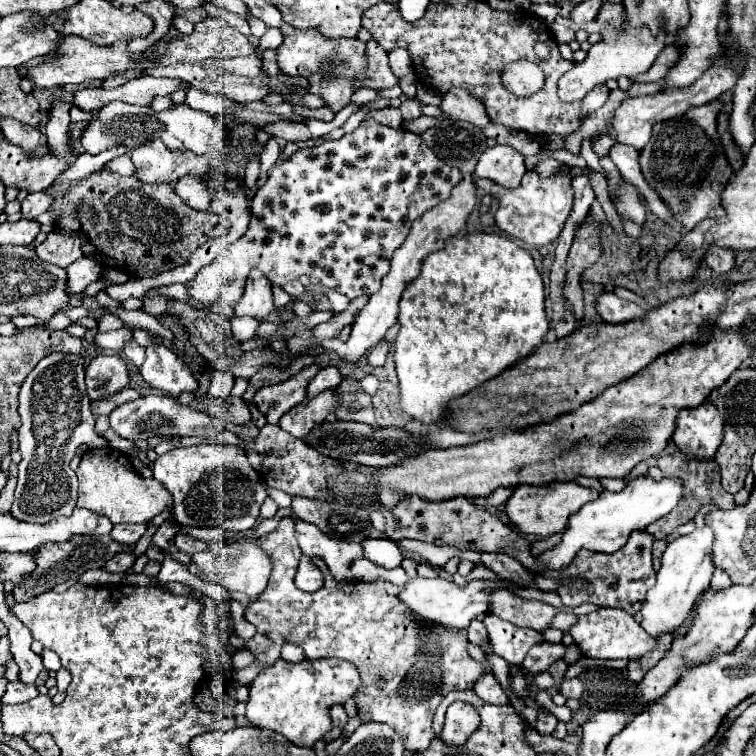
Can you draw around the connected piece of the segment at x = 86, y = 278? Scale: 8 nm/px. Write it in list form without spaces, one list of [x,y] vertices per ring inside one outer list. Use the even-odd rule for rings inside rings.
[[[80,257],[70,267],[66,267],[66,273],[68,273],[68,291],[82,293],[86,289],[86,285],[100,279],[102,267],[98,261],[90,259],[90,257]]]

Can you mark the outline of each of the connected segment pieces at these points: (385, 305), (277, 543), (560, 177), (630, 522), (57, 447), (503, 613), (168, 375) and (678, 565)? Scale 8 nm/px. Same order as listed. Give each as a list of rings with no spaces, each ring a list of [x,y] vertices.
[[[456,185],[452,189],[452,197],[448,197],[444,203],[438,203],[432,211],[426,211],[424,215],[420,215],[420,219],[416,219],[412,223],[408,239],[402,243],[402,247],[396,249],[396,253],[392,257],[390,271],[382,279],[380,291],[376,291],[370,297],[368,305],[358,313],[356,321],[352,323],[352,333],[350,333],[348,340],[343,342],[340,339],[325,339],[320,343],[321,346],[327,350],[336,351],[348,365],[352,365],[362,355],[366,355],[374,345],[378,345],[380,339],[384,339],[384,335],[388,333],[388,329],[396,323],[398,301],[402,297],[402,291],[406,289],[406,283],[416,279],[416,275],[420,273],[420,261],[424,257],[428,257],[430,253],[438,251],[448,237],[456,237],[456,235],[460,235],[464,231],[466,219],[474,211],[476,201],[478,201],[478,191],[460,191],[460,185]]]
[[[284,517],[278,529],[262,535],[258,543],[272,561],[272,575],[266,591],[246,607],[244,617],[256,625],[258,635],[264,639],[250,639],[244,643],[254,655],[254,663],[242,671],[234,671],[234,679],[242,685],[250,685],[258,675],[256,667],[272,667],[286,643],[302,647],[306,659],[346,659],[360,671],[360,689],[354,695],[360,717],[366,723],[382,721],[396,727],[396,731],[404,735],[408,751],[424,751],[432,741],[432,719],[424,713],[424,705],[410,707],[410,703],[440,703],[450,691],[472,689],[476,679],[480,679],[482,673],[486,675],[486,667],[474,661],[466,649],[466,631],[450,633],[442,627],[428,627],[428,623],[412,619],[412,613],[400,603],[400,587],[394,583],[336,583],[320,557],[312,557],[312,563],[324,573],[322,589],[314,593],[300,591],[294,585],[294,575],[302,551],[290,517]]]
[[[528,171],[518,189],[506,189],[488,179],[478,179],[478,187],[482,187],[486,193],[490,193],[498,199],[500,207],[496,211],[496,225],[504,233],[508,233],[516,239],[522,239],[524,243],[528,243],[532,247],[542,247],[560,235],[560,231],[570,215],[572,197],[574,197],[570,181],[572,179],[566,173],[558,173],[554,177],[540,179],[534,171]]]
[[[642,475],[634,481],[630,481],[620,493],[604,491],[600,499],[586,503],[576,515],[572,515],[572,519],[568,521],[568,531],[564,531],[562,543],[558,547],[554,547],[552,551],[542,553],[536,569],[540,565],[564,567],[574,559],[576,551],[580,551],[582,547],[590,549],[590,551],[600,551],[600,553],[618,551],[620,547],[624,547],[624,543],[628,541],[632,531],[642,531],[652,521],[670,513],[678,505],[678,501],[682,499],[682,495],[684,495],[684,483],[674,475],[664,477],[660,481],[654,481],[652,477]]]
[[[64,353],[46,355],[22,383],[18,401],[20,401],[18,413],[22,419],[22,425],[18,429],[22,461],[18,463],[18,485],[16,485],[16,497],[14,497],[10,515],[18,521],[44,525],[58,517],[72,515],[76,507],[78,479],[76,479],[76,473],[70,469],[70,459],[74,457],[76,447],[80,445],[106,447],[108,441],[98,433],[94,433],[94,415],[90,411],[90,399],[86,395],[86,385],[84,385],[84,359],[80,355],[64,355]]]
[[[504,587],[492,589],[488,593],[492,595],[490,613],[520,627],[532,627],[536,631],[546,631],[556,615],[556,609],[552,605],[546,605],[542,601],[520,599]]]
[[[164,345],[146,347],[146,361],[140,369],[140,375],[150,387],[160,389],[172,397],[178,397],[186,391],[196,393],[200,389],[198,379]]]
[[[700,527],[694,529],[690,535],[682,535],[668,543],[662,555],[662,567],[658,571],[656,585],[648,591],[644,607],[642,607],[642,627],[658,637],[660,633],[672,633],[678,625],[684,623],[688,617],[696,597],[710,585],[714,573],[712,561],[712,529]]]

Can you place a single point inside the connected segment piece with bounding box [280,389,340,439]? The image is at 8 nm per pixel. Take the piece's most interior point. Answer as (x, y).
(300, 420)

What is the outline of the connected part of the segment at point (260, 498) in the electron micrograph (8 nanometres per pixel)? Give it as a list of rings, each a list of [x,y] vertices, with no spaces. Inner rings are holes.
[[[200,443],[172,449],[152,463],[152,473],[174,497],[174,519],[192,527],[252,529],[260,505],[268,495],[260,485],[260,475],[248,463],[246,453],[234,445]]]

